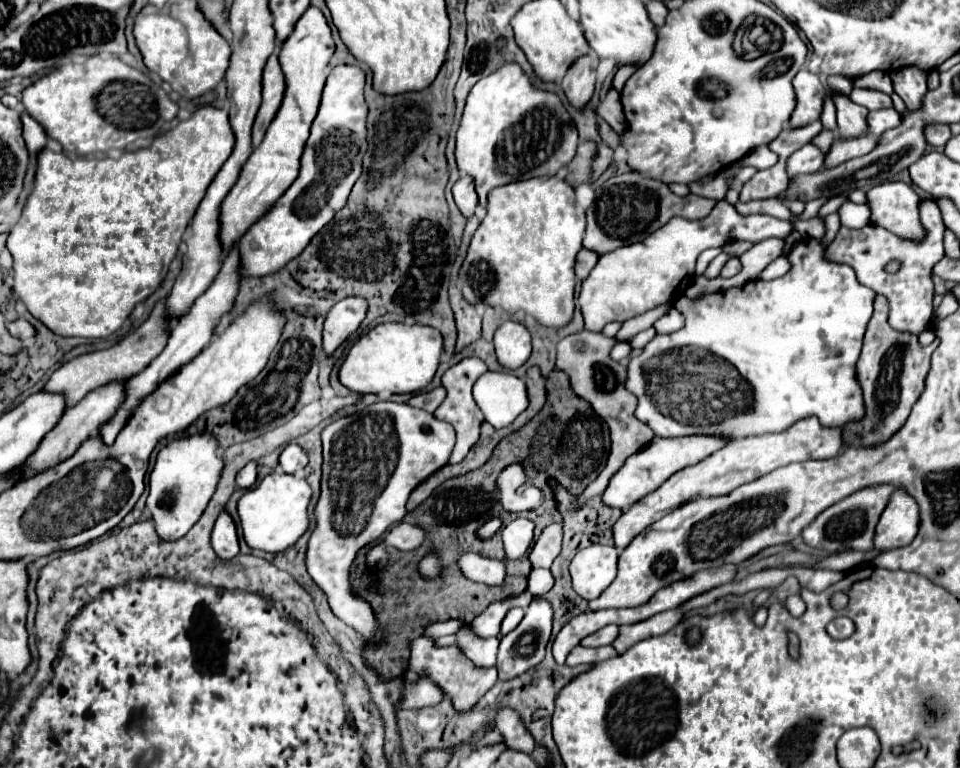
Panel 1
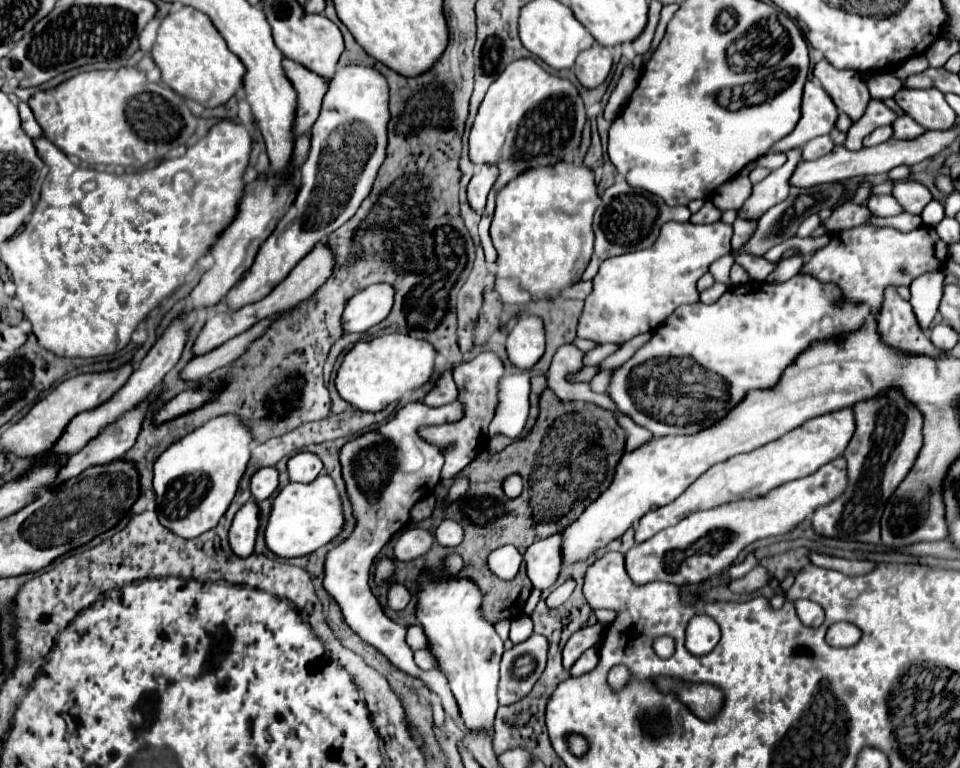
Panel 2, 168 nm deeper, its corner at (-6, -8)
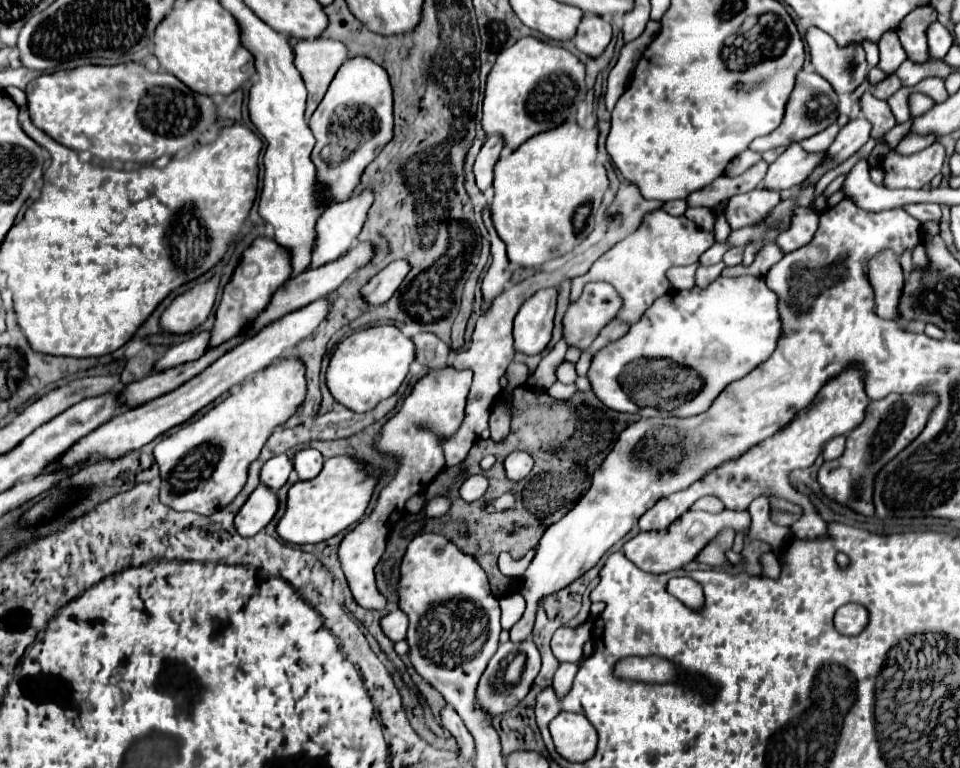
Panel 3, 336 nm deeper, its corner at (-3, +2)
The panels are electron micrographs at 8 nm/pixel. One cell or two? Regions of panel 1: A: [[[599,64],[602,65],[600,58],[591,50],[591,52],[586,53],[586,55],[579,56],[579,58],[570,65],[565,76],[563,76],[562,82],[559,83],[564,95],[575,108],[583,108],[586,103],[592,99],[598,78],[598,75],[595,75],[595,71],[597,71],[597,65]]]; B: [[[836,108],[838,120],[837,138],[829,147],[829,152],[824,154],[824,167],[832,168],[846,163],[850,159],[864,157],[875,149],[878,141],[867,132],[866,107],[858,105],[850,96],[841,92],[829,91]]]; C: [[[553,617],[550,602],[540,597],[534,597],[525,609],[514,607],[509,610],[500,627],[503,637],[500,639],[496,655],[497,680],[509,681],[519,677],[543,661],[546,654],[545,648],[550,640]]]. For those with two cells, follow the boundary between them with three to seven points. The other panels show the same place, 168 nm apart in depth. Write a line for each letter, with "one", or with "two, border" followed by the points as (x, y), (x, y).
A: one
B: two, border (866, 134), (847, 138), (837, 137)
C: two, border (525, 609), (522, 618), (516, 626), (503, 635)

